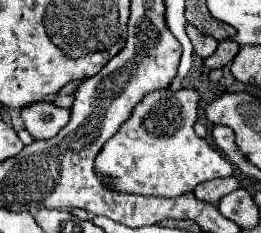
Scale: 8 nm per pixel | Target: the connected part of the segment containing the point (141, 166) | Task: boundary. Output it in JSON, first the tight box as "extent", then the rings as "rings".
{"extent":[95,88,233,198],"rings":[[[193,88],[149,92],[95,158],[95,172],[101,174],[105,186],[121,194],[175,198],[193,192],[201,182],[229,178],[233,164],[193,130],[199,118],[197,108],[199,92]]]}

